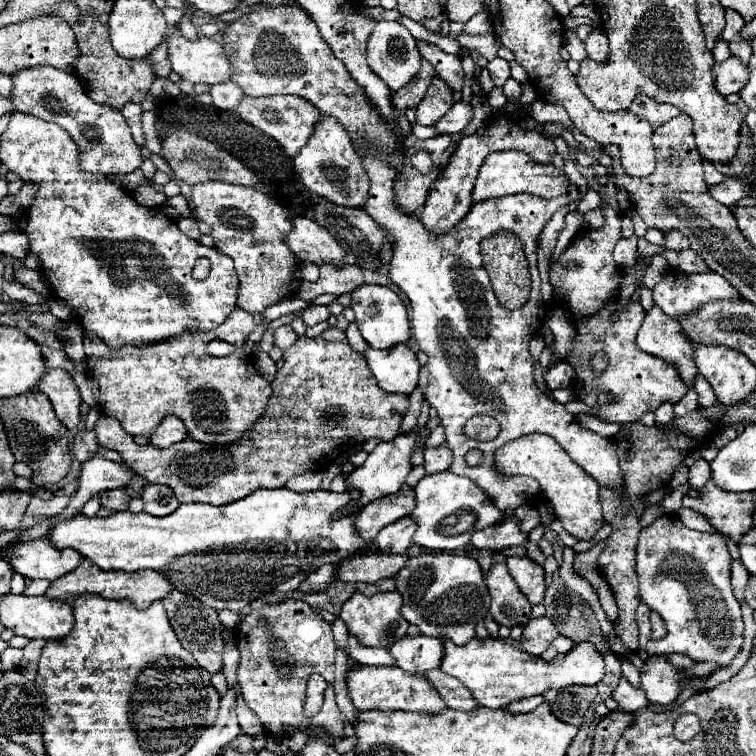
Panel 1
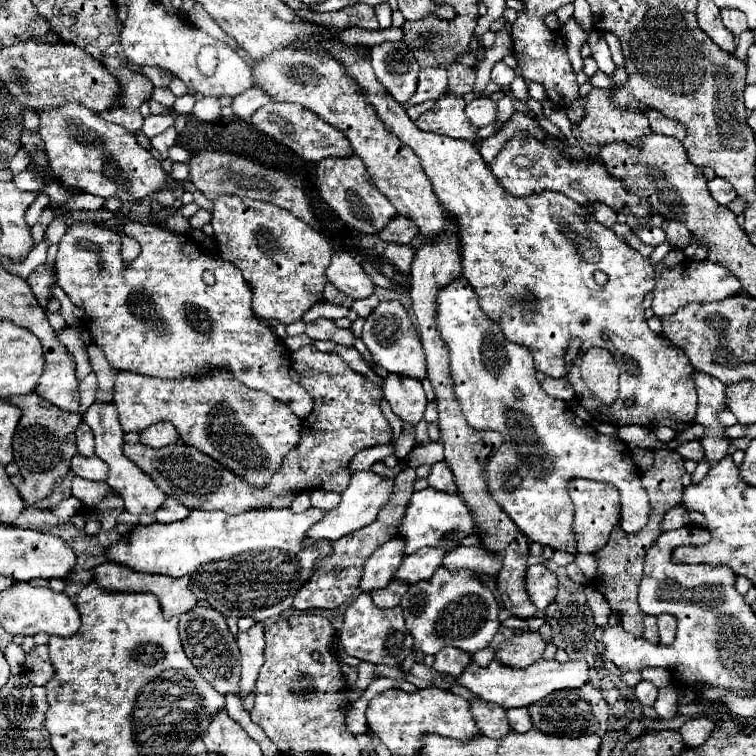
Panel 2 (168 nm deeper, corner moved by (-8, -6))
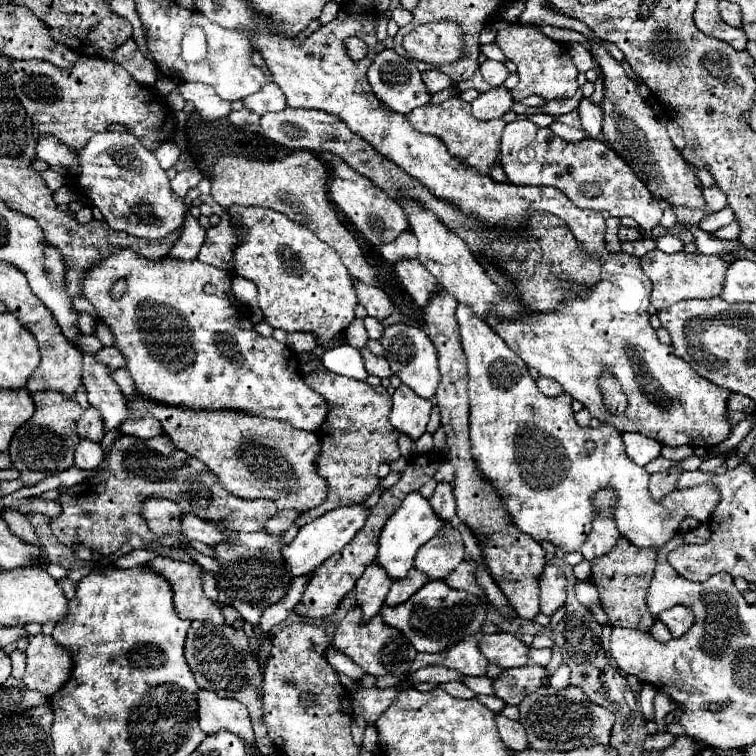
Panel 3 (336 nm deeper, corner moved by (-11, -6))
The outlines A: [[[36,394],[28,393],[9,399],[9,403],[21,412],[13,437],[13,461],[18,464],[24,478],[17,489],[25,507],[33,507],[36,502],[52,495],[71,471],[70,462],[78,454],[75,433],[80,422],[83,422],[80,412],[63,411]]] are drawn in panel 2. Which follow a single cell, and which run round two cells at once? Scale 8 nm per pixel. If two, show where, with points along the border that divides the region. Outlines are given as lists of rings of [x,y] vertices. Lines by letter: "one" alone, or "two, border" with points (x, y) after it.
A: one

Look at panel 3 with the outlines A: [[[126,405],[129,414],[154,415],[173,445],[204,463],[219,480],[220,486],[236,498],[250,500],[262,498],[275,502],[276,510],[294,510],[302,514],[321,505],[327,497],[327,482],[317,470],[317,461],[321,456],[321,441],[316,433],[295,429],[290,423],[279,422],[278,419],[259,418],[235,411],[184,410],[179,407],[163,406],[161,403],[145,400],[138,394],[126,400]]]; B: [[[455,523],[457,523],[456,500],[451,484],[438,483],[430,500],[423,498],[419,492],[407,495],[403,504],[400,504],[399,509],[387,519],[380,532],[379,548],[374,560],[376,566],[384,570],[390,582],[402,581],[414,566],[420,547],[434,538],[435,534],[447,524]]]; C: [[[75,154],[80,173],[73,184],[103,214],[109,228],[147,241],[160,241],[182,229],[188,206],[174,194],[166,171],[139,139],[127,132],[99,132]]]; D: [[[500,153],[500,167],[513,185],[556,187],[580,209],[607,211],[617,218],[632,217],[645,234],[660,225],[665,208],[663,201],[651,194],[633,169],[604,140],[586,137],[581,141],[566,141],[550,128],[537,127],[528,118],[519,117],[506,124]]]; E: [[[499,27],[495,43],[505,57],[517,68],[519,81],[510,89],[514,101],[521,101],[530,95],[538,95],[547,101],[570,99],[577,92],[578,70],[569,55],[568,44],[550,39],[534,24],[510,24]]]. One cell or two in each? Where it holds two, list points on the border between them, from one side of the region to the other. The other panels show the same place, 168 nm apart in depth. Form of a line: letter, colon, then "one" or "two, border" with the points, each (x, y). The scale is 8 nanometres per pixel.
A: one
B: two, border (429, 500), (431, 509), (443, 521), (448, 523)
C: one
D: one
E: one

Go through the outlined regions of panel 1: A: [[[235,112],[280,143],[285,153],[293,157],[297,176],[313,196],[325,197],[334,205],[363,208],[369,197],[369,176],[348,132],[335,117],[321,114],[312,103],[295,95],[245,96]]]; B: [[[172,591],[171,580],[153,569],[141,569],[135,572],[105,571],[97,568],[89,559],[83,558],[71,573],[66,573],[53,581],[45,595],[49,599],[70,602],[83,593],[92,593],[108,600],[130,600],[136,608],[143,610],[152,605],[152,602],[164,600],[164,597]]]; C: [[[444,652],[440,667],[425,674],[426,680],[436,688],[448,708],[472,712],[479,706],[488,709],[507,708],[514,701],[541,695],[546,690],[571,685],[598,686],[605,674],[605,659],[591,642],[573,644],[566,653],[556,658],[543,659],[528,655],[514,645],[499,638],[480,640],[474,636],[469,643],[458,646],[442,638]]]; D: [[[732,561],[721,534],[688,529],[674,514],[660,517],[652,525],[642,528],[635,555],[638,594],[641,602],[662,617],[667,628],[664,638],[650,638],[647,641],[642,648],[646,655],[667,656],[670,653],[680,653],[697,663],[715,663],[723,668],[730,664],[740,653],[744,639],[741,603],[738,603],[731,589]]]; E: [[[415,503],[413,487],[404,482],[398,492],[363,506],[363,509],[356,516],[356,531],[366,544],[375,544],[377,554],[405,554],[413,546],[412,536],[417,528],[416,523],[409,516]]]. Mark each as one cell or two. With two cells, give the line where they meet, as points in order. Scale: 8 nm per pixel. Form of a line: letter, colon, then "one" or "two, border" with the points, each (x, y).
A: two, border (321, 114), (313, 126), (311, 134), (294, 158)
B: one
C: two, border (439, 669), (457, 678), (470, 691), (474, 700), (479, 705)
D: one
E: two, border (408, 516), (403, 516), (394, 522), (386, 524), (375, 535), (373, 542)

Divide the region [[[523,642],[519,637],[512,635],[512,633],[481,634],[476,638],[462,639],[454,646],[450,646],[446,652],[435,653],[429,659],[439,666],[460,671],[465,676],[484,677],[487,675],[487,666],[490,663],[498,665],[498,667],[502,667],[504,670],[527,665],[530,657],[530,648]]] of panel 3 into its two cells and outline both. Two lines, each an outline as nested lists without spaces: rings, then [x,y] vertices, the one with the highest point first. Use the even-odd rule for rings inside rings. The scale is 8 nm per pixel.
[[[512,633],[481,634],[478,637],[478,648],[491,664],[505,669],[522,667],[529,661],[529,646]]]
[[[478,637],[462,639],[446,652],[435,653],[429,659],[439,666],[460,671],[470,677],[486,676],[487,666],[490,664],[478,648]]]

